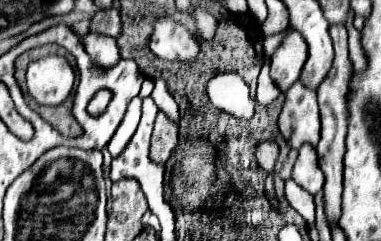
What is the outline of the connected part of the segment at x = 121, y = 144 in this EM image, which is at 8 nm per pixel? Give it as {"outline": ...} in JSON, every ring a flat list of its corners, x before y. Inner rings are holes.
{"outline":[[137,96,137,98,133,98,133,100,129,102,129,108,127,108,127,112,125,112,125,118,123,118,123,122,119,124,115,136,111,138,111,142,109,142,109,146,107,146,107,150,109,150,109,154,111,154,113,158,117,158,117,156,127,148,131,136,133,136,135,130,137,130,139,118,141,118,141,98]]}

